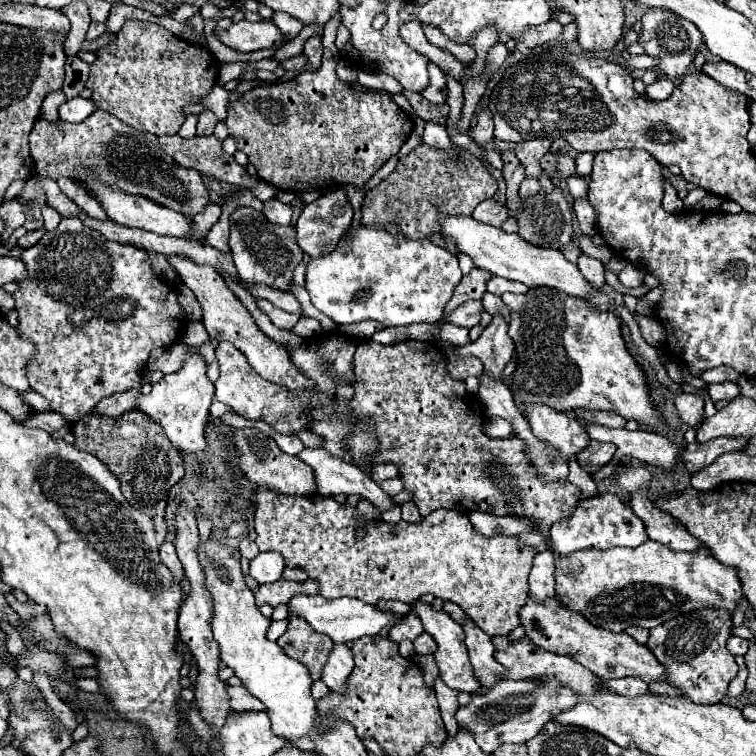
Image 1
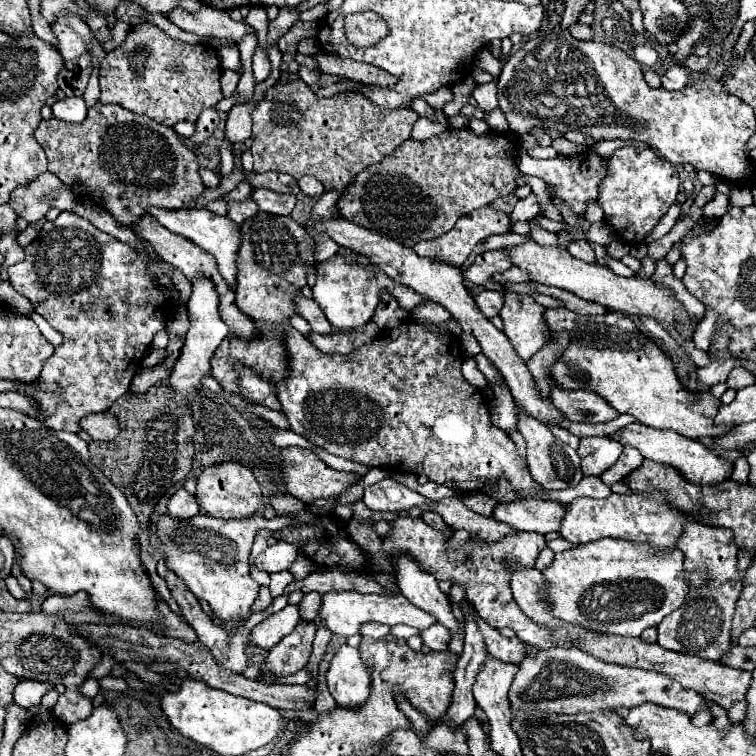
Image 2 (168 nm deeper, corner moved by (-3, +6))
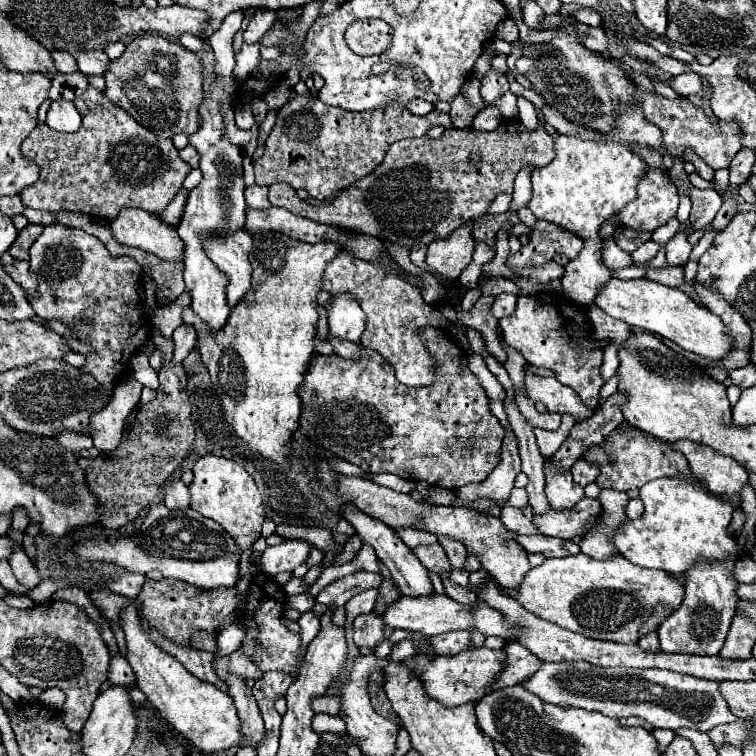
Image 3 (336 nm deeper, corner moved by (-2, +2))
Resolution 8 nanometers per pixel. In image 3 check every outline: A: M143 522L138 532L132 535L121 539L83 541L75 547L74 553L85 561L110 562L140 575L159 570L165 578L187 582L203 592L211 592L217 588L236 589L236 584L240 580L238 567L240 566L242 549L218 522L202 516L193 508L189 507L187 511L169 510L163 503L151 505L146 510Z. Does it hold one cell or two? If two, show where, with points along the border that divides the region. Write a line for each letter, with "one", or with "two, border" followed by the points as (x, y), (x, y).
A: one

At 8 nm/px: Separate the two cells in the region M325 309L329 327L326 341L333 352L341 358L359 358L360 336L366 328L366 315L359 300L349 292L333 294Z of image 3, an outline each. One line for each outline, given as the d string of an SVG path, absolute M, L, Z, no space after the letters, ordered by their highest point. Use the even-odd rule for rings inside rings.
M349 292L333 294L326 302L329 335L354 343L360 343L366 328L366 315L361 304Z
M332 335L326 336L327 343L331 344L333 352L341 358L357 359L359 358L359 351L361 349L360 343L354 343L346 340L341 340Z

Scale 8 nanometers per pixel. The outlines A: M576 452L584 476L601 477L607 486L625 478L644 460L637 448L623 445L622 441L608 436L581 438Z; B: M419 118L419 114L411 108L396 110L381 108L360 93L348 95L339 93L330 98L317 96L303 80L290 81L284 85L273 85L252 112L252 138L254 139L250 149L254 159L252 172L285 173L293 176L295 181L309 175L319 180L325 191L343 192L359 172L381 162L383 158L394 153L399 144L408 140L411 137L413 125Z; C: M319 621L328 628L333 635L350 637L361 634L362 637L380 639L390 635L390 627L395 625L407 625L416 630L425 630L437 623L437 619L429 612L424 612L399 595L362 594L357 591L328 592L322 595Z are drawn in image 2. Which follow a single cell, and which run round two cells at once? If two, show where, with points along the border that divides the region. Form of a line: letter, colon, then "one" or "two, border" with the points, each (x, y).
A: two, border (623, 445), (616, 460), (601, 476)
B: one
C: two, border (389, 627), (384, 623), (365, 622), (358, 629), (359, 631)

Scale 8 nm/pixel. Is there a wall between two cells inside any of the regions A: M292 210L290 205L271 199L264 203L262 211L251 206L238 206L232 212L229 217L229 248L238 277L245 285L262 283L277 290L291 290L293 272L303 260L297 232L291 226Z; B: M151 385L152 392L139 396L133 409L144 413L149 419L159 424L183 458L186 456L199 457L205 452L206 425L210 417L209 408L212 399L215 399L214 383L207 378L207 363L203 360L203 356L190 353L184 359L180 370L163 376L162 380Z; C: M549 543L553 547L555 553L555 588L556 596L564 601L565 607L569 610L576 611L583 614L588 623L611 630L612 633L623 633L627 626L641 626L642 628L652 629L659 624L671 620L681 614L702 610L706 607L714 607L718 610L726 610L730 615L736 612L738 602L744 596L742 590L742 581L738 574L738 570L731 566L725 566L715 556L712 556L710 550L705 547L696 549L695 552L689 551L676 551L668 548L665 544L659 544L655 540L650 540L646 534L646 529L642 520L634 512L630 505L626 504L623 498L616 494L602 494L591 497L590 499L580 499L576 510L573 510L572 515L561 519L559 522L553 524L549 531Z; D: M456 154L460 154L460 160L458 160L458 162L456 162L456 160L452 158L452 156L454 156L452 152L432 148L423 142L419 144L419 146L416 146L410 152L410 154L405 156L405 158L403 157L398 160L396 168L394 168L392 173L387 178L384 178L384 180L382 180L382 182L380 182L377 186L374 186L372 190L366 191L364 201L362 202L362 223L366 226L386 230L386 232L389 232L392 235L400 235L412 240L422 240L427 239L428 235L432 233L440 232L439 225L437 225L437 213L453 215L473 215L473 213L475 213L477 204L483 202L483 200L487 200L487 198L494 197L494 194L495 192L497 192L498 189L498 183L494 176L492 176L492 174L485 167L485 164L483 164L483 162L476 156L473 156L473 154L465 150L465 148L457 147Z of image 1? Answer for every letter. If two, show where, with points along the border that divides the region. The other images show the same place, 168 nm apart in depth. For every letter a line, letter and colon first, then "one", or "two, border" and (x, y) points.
A: two, border (262, 211), (269, 221), (280, 225), (290, 225)
B: one
C: two, border (648, 539), (636, 547), (587, 548), (556, 554)
D: one

